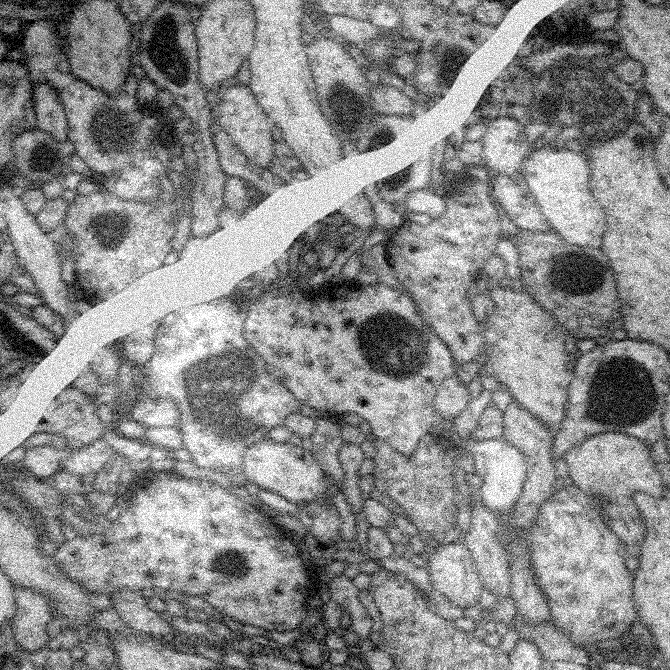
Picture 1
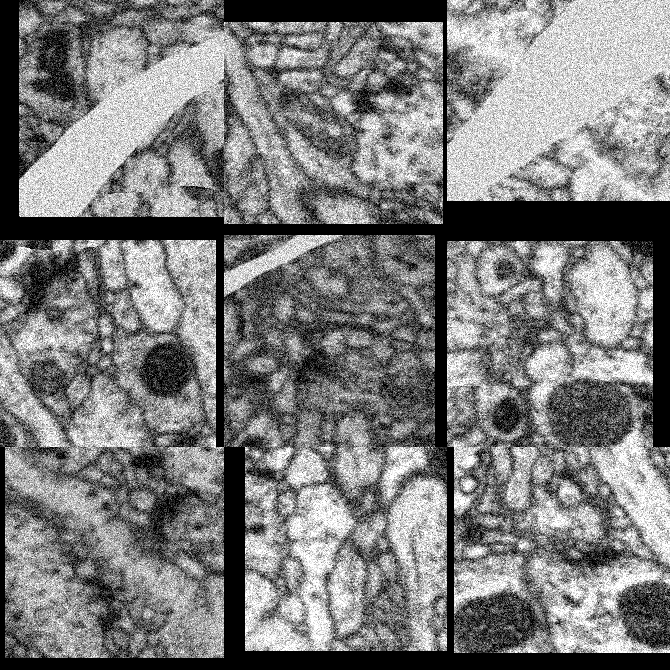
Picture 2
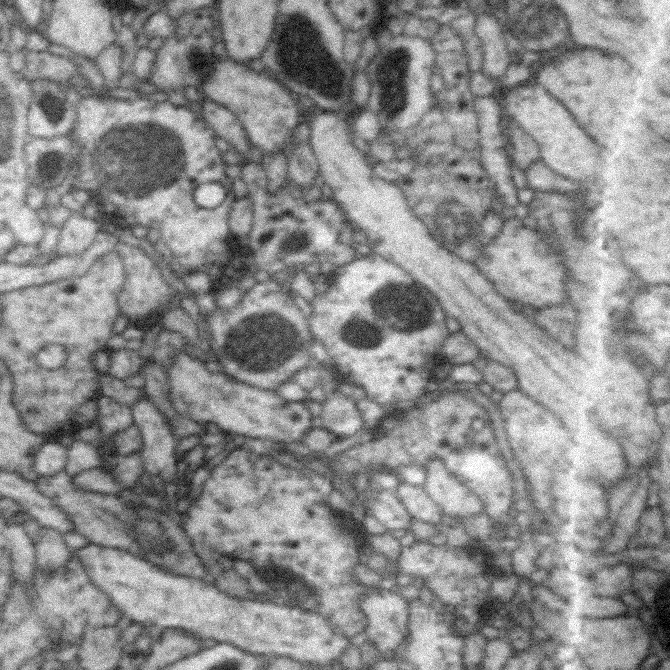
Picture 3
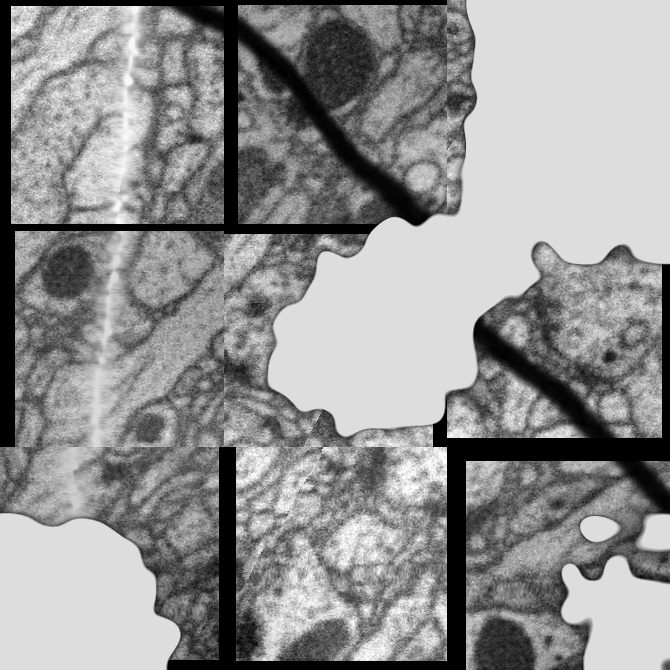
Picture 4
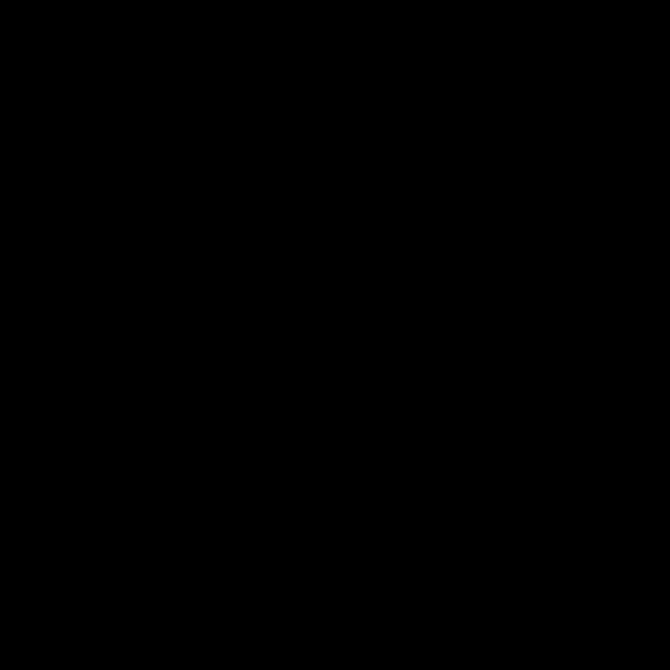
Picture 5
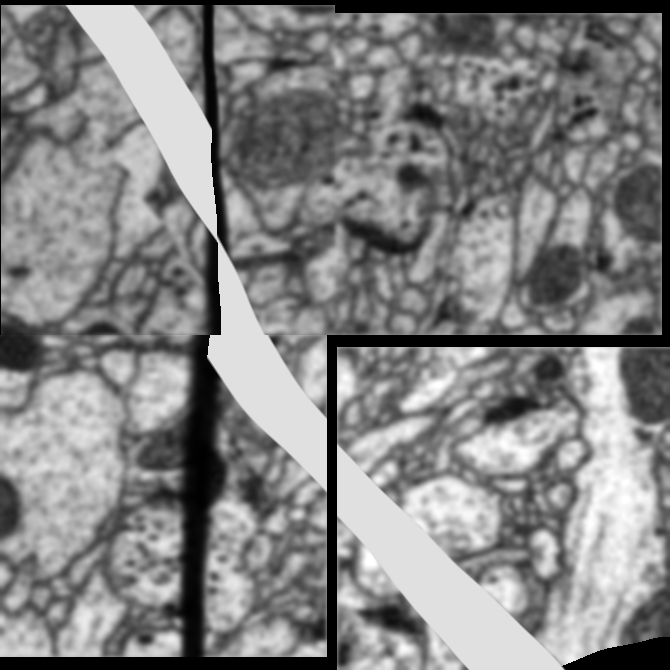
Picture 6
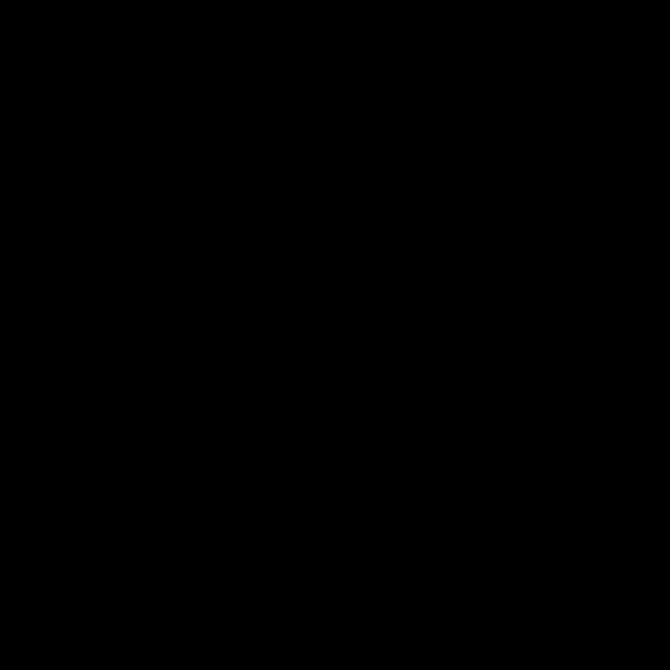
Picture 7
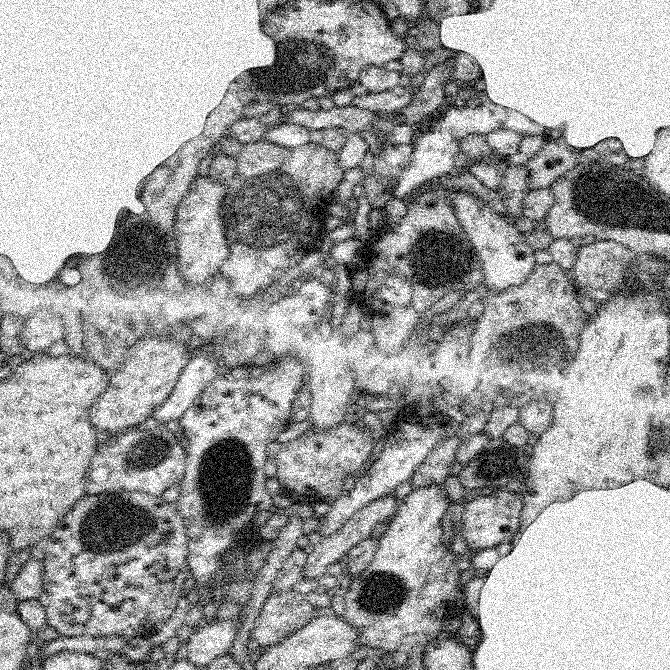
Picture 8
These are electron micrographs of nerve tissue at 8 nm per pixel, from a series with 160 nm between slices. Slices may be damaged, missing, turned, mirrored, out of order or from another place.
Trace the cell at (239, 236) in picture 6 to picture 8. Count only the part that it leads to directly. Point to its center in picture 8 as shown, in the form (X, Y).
(201, 241)

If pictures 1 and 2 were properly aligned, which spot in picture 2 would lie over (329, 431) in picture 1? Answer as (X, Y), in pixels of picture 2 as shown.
(138, 476)

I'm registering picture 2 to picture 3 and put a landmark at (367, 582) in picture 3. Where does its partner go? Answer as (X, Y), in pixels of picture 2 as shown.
(108, 649)

